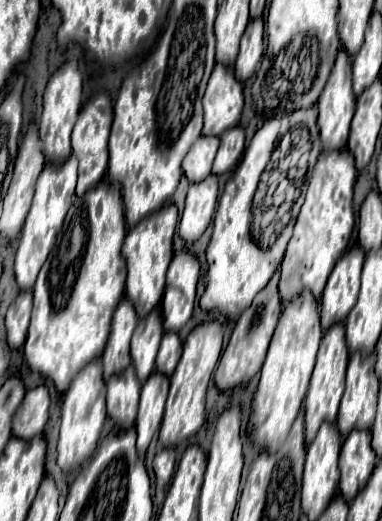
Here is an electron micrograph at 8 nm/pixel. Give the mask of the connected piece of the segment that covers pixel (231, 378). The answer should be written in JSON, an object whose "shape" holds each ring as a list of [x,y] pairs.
{"shape":[[[276,271],[274,277],[270,279],[270,283],[256,295],[252,307],[248,307],[240,315],[240,319],[234,327],[234,333],[230,337],[230,343],[228,343],[226,351],[222,353],[222,359],[220,359],[216,375],[214,375],[216,387],[220,391],[232,391],[234,387],[248,385],[254,379],[254,375],[260,371],[264,357],[266,357],[266,351],[268,351],[268,345],[270,345],[270,339],[272,339],[272,333],[278,323],[280,311],[282,311],[280,295],[278,295],[278,277],[280,277],[280,273]]]}

